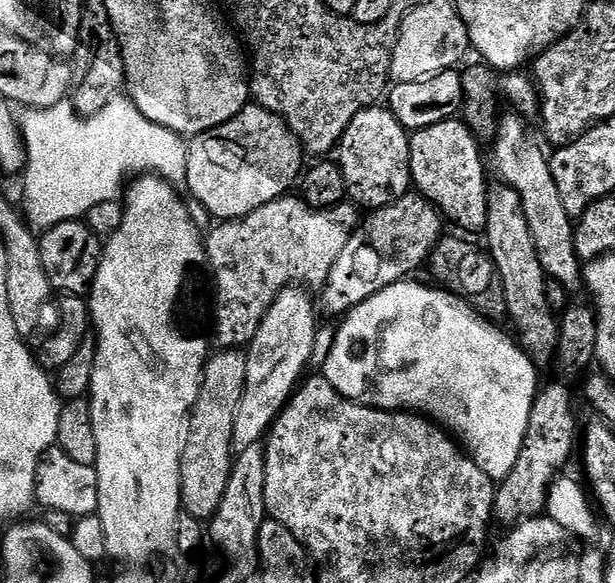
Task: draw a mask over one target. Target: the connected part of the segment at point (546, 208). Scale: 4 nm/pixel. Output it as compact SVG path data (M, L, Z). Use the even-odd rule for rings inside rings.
M511 113L501 122L499 119L495 127L496 143L492 146L492 162L500 173L500 180L518 192L522 200L522 210L526 212L526 222L530 224L530 236L534 236L534 248L545 274L562 289L576 290L582 286L582 259L576 251L576 226L569 203L568 206L564 203L564 194L552 175L547 156L528 135L528 126L524 123L527 121L519 113Z

